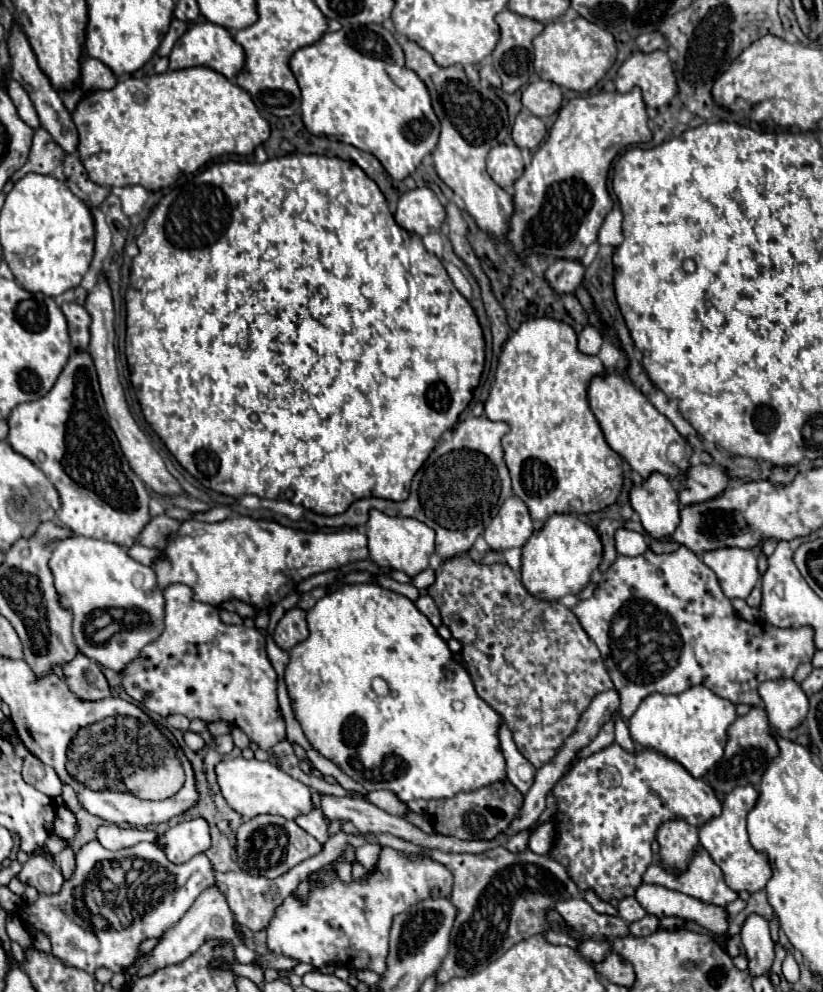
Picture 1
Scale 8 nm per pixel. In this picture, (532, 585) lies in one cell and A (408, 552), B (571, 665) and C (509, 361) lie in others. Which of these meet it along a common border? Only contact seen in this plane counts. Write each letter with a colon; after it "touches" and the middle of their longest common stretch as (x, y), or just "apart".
A: apart
B: touches (532, 594)
C: touches (561, 513)

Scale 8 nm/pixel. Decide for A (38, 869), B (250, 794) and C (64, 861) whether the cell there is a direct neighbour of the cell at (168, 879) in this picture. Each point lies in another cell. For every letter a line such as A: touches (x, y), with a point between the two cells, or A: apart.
A: touches (54, 893)
B: apart
C: touches (74, 867)

